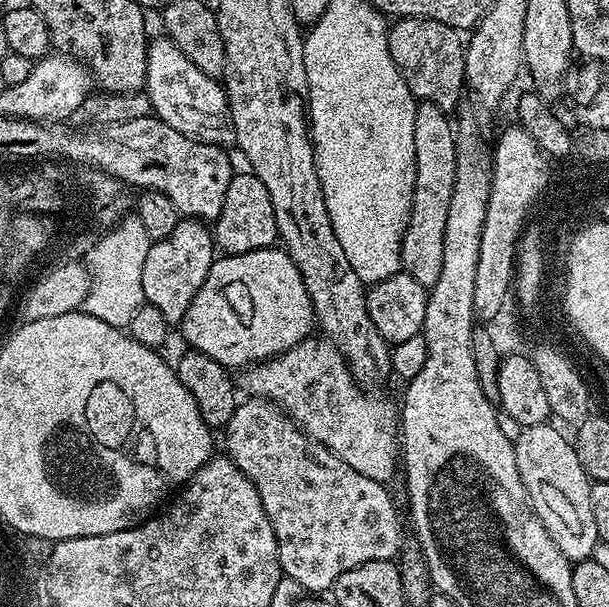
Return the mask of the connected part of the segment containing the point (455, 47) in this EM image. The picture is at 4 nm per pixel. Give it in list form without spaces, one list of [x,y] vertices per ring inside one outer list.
[[[397,19],[389,26],[388,44],[390,57],[394,57],[394,65],[398,65],[410,93],[415,95],[419,102],[438,105],[445,113],[452,113],[452,110],[455,112],[461,106],[459,105],[460,89],[462,91],[466,85],[464,82],[465,44],[462,42],[461,32],[455,31],[450,25],[442,25],[442,21]]]

